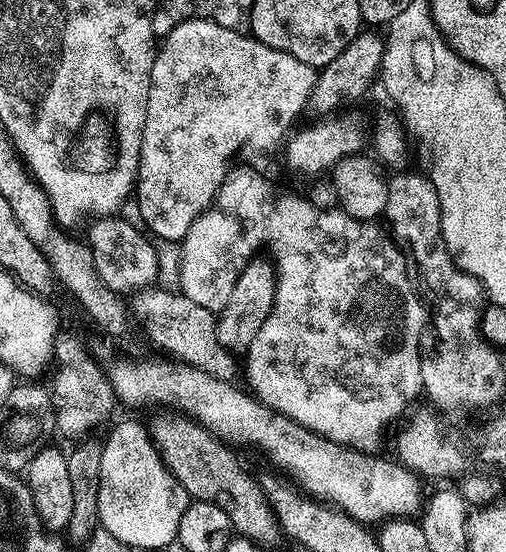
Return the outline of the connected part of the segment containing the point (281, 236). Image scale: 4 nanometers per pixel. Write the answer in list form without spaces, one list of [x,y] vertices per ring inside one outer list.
[[[235,165],[232,166],[230,173],[225,177],[223,184],[219,186],[217,205],[212,206],[211,210],[206,211],[193,223],[189,233],[181,240],[180,246],[179,291],[185,297],[189,297],[189,301],[197,301],[197,305],[205,305],[210,311],[218,313],[223,310],[225,305],[229,305],[229,297],[233,294],[233,285],[237,285],[237,277],[241,277],[245,265],[258,252],[255,250],[262,244],[275,245],[273,261],[276,265],[276,275],[279,278],[277,293],[268,320],[265,321],[265,325],[254,337],[253,345],[247,348],[245,352],[245,358],[247,358],[245,371],[250,385],[248,385],[248,388],[266,407],[271,407],[275,411],[290,417],[291,420],[297,421],[311,432],[317,432],[327,440],[333,440],[343,446],[351,446],[357,451],[368,453],[378,450],[377,445],[381,441],[381,433],[385,427],[400,414],[401,417],[408,410],[407,405],[413,402],[416,396],[419,397],[422,394],[420,354],[423,340],[421,341],[421,337],[425,325],[427,326],[429,321],[428,308],[416,291],[406,256],[396,246],[388,232],[381,225],[380,228],[379,225],[373,221],[351,218],[341,209],[321,211],[306,198],[281,197],[275,203],[275,195],[271,192],[270,185],[251,168],[251,165]]]

